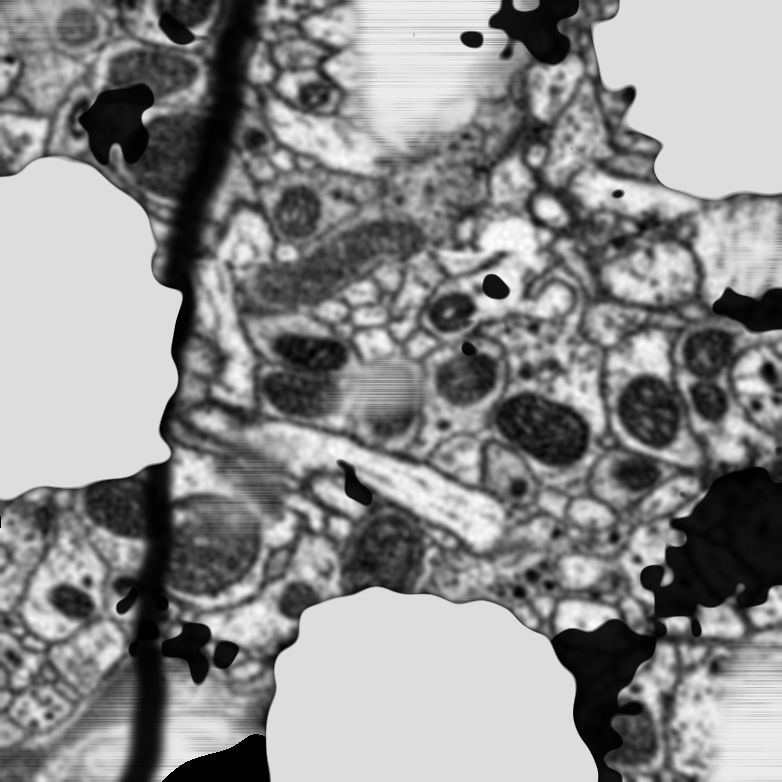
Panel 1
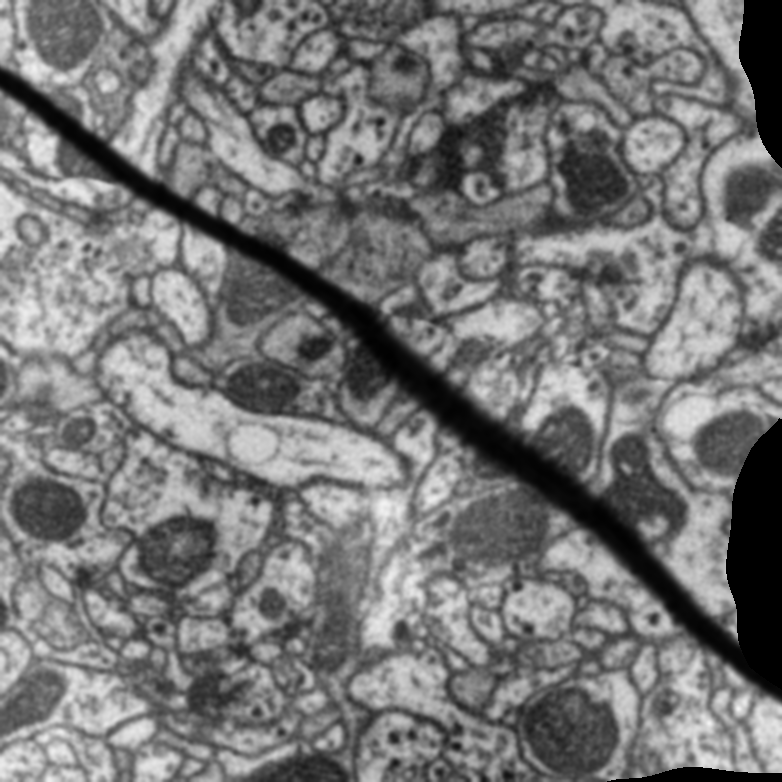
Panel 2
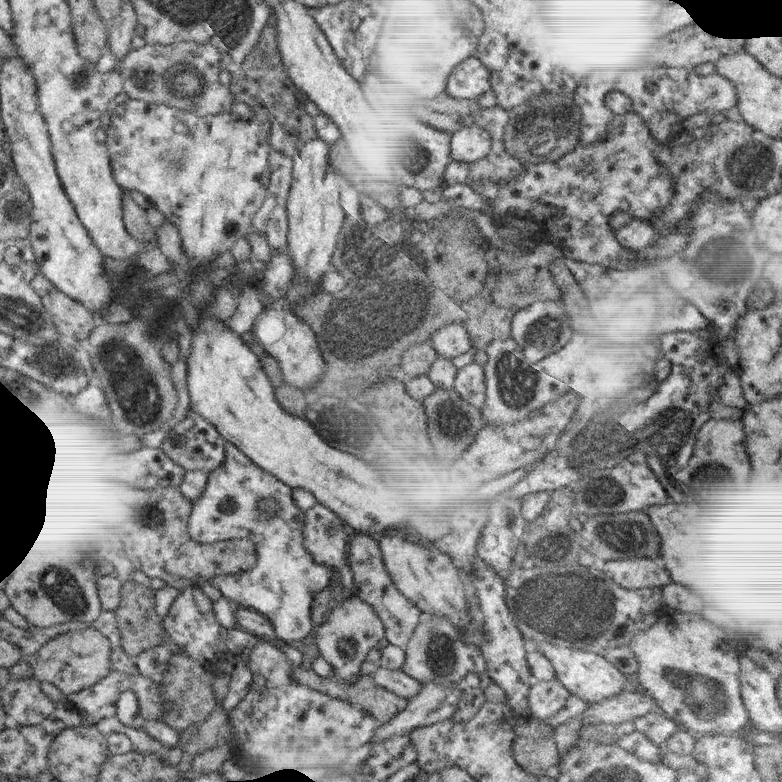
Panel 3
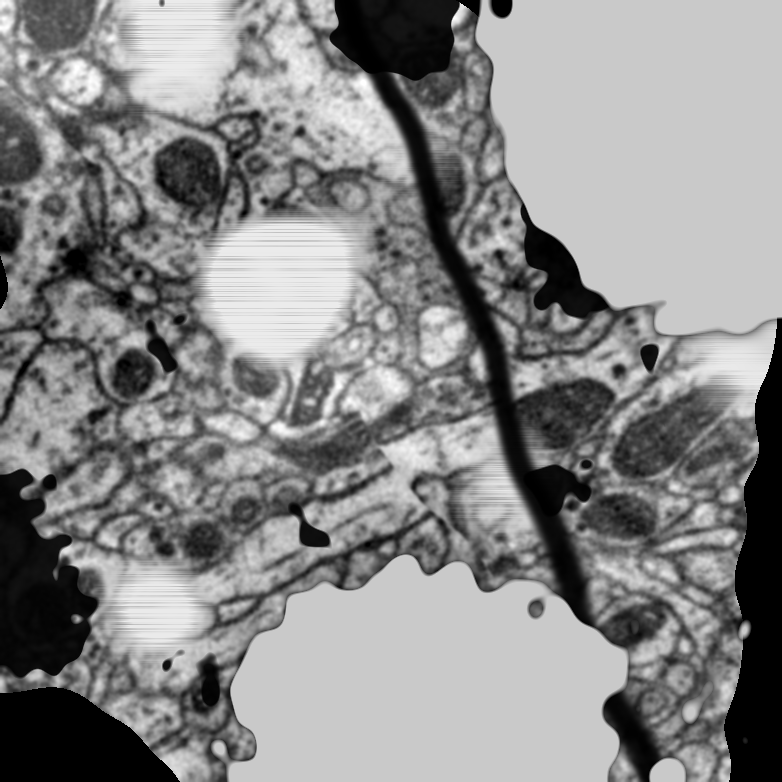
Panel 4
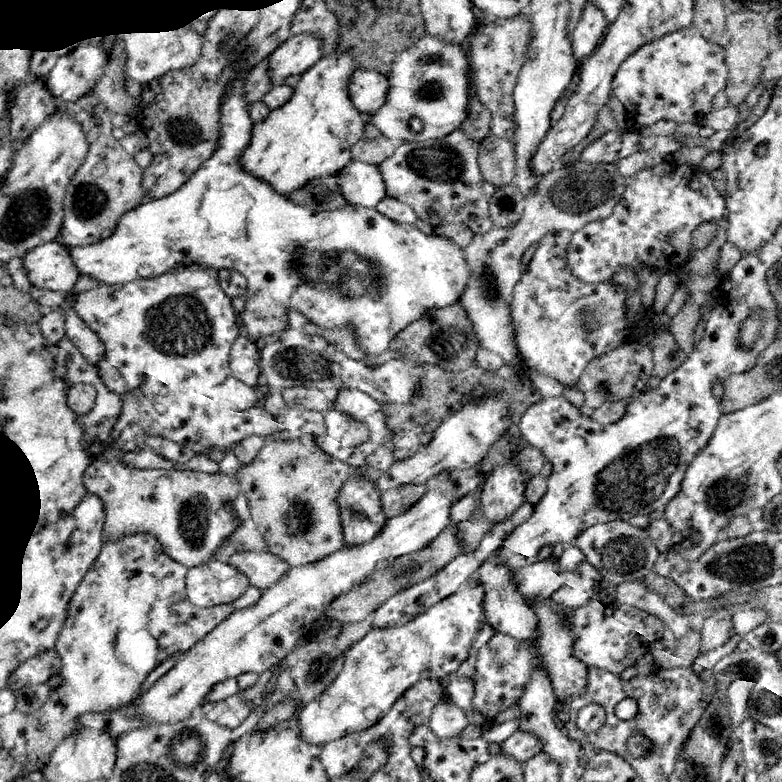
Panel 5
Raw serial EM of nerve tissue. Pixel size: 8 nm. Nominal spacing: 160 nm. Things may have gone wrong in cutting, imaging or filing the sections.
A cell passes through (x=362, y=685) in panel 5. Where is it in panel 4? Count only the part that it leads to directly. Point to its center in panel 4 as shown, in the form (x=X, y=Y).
(x=540, y=406)

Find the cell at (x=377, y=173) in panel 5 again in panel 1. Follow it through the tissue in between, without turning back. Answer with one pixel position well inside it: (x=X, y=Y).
(x=346, y=69)

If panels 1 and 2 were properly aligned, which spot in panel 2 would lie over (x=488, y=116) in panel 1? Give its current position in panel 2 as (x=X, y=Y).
(x=429, y=160)

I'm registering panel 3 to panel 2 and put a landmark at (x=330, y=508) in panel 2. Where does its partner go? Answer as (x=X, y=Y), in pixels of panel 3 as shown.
(x=399, y=557)

